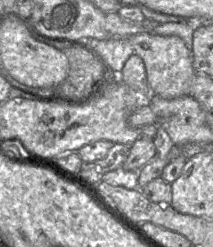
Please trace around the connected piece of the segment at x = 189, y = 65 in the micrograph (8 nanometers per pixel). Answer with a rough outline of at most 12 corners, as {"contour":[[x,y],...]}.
{"contour":[[177,36],[128,38],[152,95],[190,94],[192,50]]}

